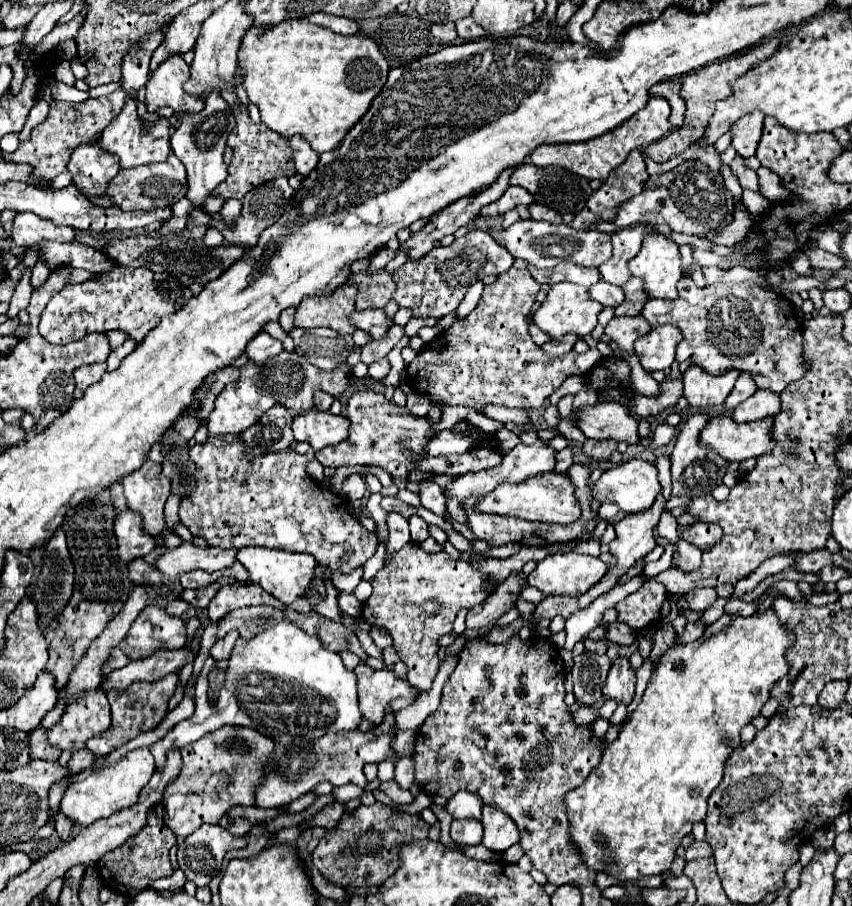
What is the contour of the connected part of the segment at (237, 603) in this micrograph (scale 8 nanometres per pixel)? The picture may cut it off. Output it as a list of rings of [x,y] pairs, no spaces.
[[[246,582],[244,586],[242,584],[224,584],[216,592],[216,596],[210,600],[208,618],[212,622],[218,622],[228,612],[242,608],[242,606],[254,606],[254,604],[268,604],[268,606],[282,608],[282,610],[288,608],[282,602],[278,602],[272,594],[264,592],[264,588],[260,588],[258,584],[252,584],[252,582]]]

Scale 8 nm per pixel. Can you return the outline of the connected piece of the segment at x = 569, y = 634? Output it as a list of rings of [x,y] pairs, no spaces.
[[[638,574],[630,582],[612,588],[612,592],[606,592],[604,596],[598,596],[588,608],[584,608],[582,612],[578,612],[572,618],[568,618],[566,620],[566,644],[560,650],[562,660],[570,666],[572,664],[572,648],[574,648],[574,644],[578,640],[582,640],[590,630],[594,630],[602,622],[602,616],[604,616],[604,612],[608,608],[614,608],[622,598],[626,598],[632,592],[636,592],[648,580],[650,580],[648,576]]]

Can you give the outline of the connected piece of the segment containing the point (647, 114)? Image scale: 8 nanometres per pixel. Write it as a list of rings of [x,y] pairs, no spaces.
[[[650,98],[648,106],[644,106],[638,114],[634,114],[630,120],[626,120],[624,124],[620,124],[618,128],[592,138],[588,142],[580,142],[580,144],[556,144],[556,146],[540,146],[530,154],[530,162],[534,166],[560,166],[566,168],[578,176],[584,176],[588,180],[600,180],[604,182],[608,178],[608,174],[618,168],[628,154],[632,152],[632,148],[642,148],[648,146],[656,140],[660,140],[664,134],[670,134],[674,130],[674,126],[668,120],[670,116],[670,106],[664,98]]]

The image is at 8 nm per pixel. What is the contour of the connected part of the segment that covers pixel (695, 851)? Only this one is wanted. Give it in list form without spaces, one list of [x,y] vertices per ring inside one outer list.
[[[694,842],[685,853],[685,860],[691,861],[697,858],[704,858],[713,855],[712,846],[708,842]]]

